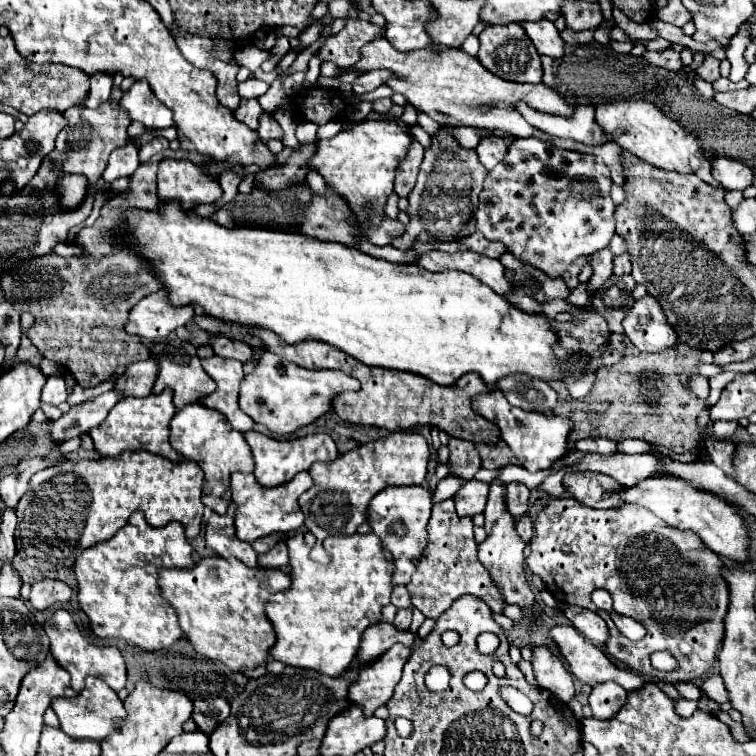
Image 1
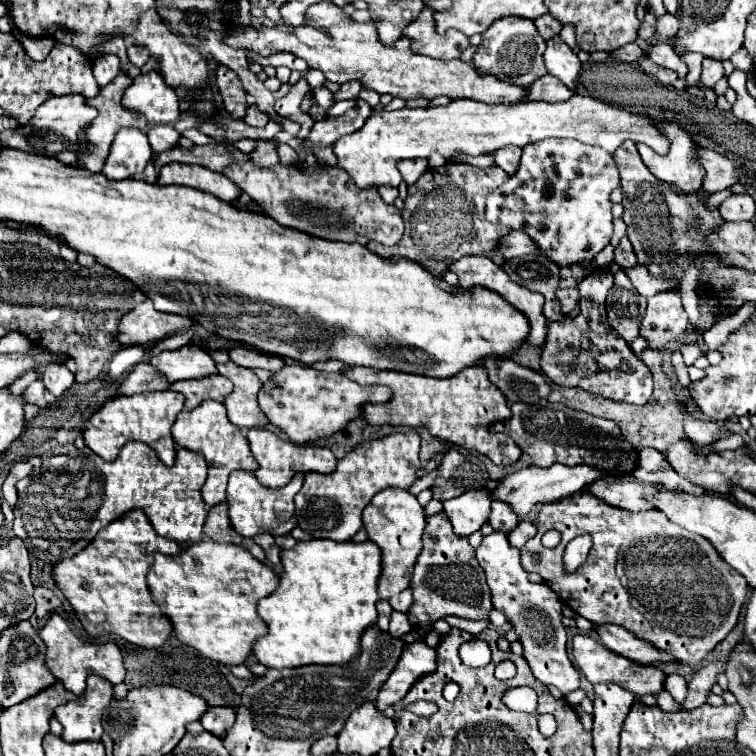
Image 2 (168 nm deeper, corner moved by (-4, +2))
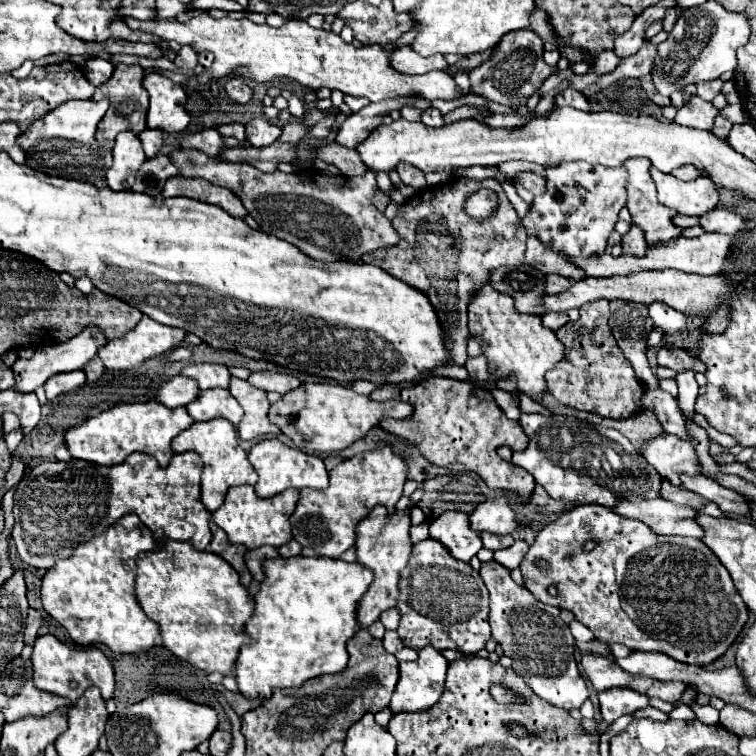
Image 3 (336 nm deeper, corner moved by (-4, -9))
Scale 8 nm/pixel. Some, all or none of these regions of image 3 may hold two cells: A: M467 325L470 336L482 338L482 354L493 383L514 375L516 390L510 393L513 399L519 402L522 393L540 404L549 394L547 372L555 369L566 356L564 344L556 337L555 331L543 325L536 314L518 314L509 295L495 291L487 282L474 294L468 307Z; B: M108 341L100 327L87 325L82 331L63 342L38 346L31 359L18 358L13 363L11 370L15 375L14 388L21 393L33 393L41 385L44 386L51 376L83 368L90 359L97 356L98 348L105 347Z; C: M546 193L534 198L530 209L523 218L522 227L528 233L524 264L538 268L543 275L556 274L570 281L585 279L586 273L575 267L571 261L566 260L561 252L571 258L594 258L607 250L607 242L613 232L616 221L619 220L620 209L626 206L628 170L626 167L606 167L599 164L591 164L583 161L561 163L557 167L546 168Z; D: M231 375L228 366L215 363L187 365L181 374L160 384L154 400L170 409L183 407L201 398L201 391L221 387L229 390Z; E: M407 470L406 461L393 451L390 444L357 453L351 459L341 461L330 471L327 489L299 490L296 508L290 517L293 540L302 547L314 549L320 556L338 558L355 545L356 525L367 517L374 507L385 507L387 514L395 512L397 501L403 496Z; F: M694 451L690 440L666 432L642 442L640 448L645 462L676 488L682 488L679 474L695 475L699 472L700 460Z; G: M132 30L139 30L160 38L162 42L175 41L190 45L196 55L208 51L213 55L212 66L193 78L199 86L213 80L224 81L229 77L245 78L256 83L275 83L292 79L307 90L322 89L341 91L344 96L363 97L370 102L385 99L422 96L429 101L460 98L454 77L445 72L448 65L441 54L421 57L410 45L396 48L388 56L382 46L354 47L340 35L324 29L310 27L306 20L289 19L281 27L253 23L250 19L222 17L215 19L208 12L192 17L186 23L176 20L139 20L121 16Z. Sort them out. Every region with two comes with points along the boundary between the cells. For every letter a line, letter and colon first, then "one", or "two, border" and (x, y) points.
A: one
B: one
C: two, border (528, 233), (535, 234), (545, 244), (560, 252)
D: two, border (181, 374), (192, 378), (201, 390)
E: one
F: one
G: two, border (389, 56), (389, 66), (399, 72), (421, 74), (434, 69), (444, 70)

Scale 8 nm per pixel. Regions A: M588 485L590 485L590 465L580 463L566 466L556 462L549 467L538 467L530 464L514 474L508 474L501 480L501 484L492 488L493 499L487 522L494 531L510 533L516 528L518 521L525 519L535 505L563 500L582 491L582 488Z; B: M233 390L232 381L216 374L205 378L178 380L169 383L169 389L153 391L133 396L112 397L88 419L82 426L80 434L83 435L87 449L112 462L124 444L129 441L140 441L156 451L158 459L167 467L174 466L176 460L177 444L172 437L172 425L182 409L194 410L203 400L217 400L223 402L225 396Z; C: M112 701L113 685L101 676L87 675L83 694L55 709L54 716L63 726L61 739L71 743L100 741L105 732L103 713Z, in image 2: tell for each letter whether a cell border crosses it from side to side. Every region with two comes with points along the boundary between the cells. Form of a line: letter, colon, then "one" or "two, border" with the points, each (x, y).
A: two, border (493, 499), (504, 500), (521, 518)
B: two, border (169, 389), (178, 391), (182, 395), (184, 408)
C: one

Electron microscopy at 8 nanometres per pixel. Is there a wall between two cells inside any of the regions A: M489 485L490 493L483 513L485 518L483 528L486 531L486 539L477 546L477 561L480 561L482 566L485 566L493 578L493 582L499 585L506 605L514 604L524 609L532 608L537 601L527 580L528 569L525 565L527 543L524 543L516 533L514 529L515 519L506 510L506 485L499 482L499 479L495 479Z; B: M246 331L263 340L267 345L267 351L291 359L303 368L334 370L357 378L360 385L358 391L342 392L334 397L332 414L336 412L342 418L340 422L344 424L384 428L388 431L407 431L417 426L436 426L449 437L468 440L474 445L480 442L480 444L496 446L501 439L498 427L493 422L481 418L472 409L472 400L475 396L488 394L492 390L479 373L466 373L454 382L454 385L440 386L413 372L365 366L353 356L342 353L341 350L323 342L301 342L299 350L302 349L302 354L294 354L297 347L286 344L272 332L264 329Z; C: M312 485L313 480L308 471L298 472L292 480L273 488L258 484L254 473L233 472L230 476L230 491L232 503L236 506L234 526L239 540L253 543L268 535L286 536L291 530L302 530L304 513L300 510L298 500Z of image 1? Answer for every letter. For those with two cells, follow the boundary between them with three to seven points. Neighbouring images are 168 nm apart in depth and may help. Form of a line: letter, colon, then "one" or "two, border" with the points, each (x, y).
A: one
B: one
C: one

